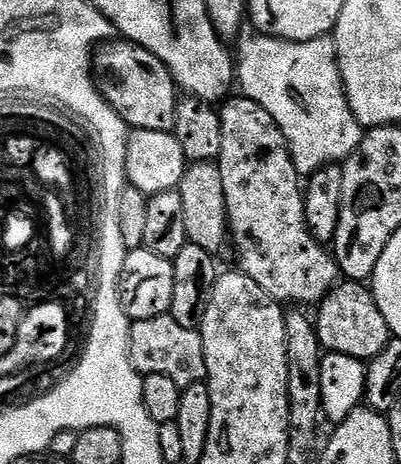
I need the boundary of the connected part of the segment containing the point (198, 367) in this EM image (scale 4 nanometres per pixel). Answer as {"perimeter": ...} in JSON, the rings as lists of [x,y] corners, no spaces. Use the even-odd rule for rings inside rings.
{"perimeter":[[[170,313],[155,316],[155,320],[139,320],[130,325],[129,355],[131,364],[142,376],[168,376],[182,388],[206,381],[207,360],[203,356],[201,331],[181,327]]]}

